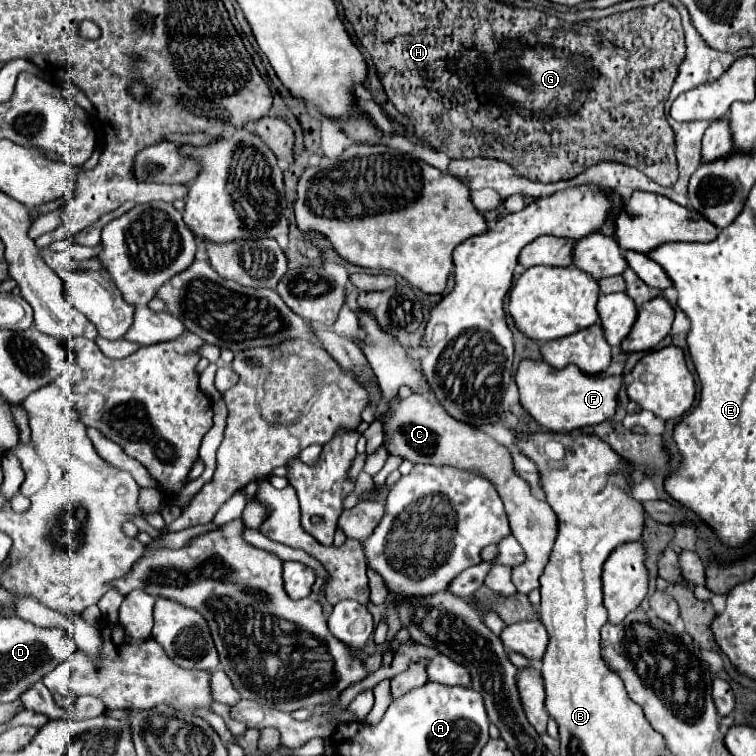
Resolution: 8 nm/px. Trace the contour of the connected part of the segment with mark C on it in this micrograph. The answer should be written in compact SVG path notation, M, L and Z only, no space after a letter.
M412 394L406 400L394 398L390 404L392 416L384 420L386 430L386 444L390 454L400 454L402 458L410 462L424 462L424 464L436 464L436 466L456 466L464 470L480 472L482 476L488 476L492 484L496 484L496 490L500 492L500 498L504 502L510 530L520 542L520 546L526 552L526 560L512 568L512 582L518 588L520 594L530 594L536 590L540 572L544 564L548 562L548 552L552 550L552 540L556 538L556 514L548 506L546 500L538 500L530 486L514 472L510 450L502 444L498 444L494 438L484 434L482 430L464 424L456 418L448 418L448 412L440 408L440 404L432 404L422 394Z

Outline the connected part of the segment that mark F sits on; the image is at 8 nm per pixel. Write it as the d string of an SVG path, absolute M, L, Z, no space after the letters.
M524 360L518 366L514 382L524 410L550 432L572 432L590 424L612 420L620 406L618 394L622 388L622 376L590 376L576 366L558 370L544 360Z

